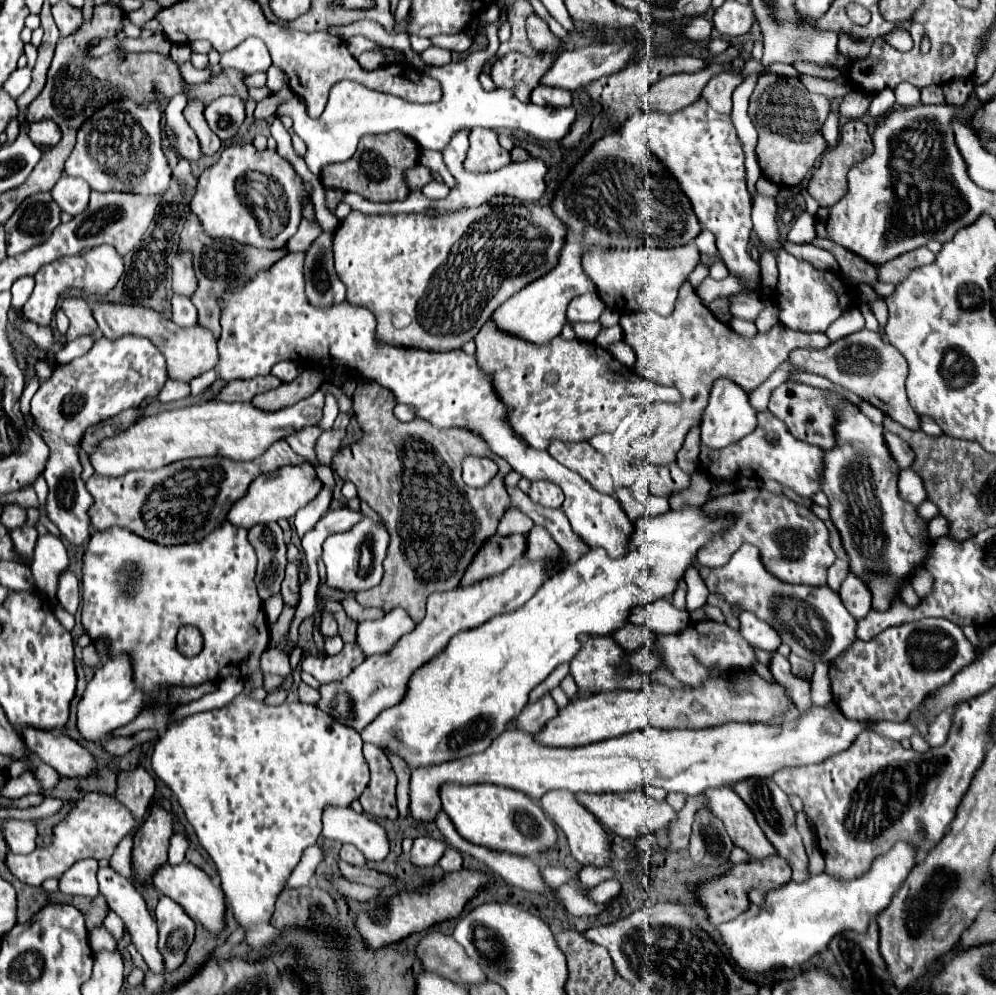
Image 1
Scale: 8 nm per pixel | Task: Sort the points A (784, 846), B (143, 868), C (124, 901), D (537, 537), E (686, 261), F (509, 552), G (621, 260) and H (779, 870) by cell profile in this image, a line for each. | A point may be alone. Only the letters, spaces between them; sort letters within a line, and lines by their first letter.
A
B
C
D
E G
F
H

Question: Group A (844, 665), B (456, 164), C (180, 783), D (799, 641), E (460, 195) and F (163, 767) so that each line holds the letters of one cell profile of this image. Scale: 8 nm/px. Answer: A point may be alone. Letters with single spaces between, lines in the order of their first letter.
A
B E
C F
D

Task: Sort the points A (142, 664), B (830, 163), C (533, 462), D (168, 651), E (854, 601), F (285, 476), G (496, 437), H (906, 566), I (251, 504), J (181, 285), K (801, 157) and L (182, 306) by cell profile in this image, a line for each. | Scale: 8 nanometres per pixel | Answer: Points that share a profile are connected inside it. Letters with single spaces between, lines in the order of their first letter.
A D
B
C G
E
F I
H
J
K
L

